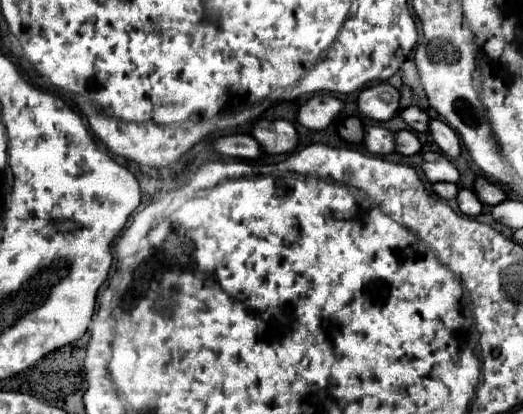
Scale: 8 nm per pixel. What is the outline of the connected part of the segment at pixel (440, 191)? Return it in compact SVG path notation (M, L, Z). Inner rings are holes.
M436 183L436 185L432 185L432 189L438 197L442 197L446 201L456 199L456 195L458 195L458 187L454 183Z

